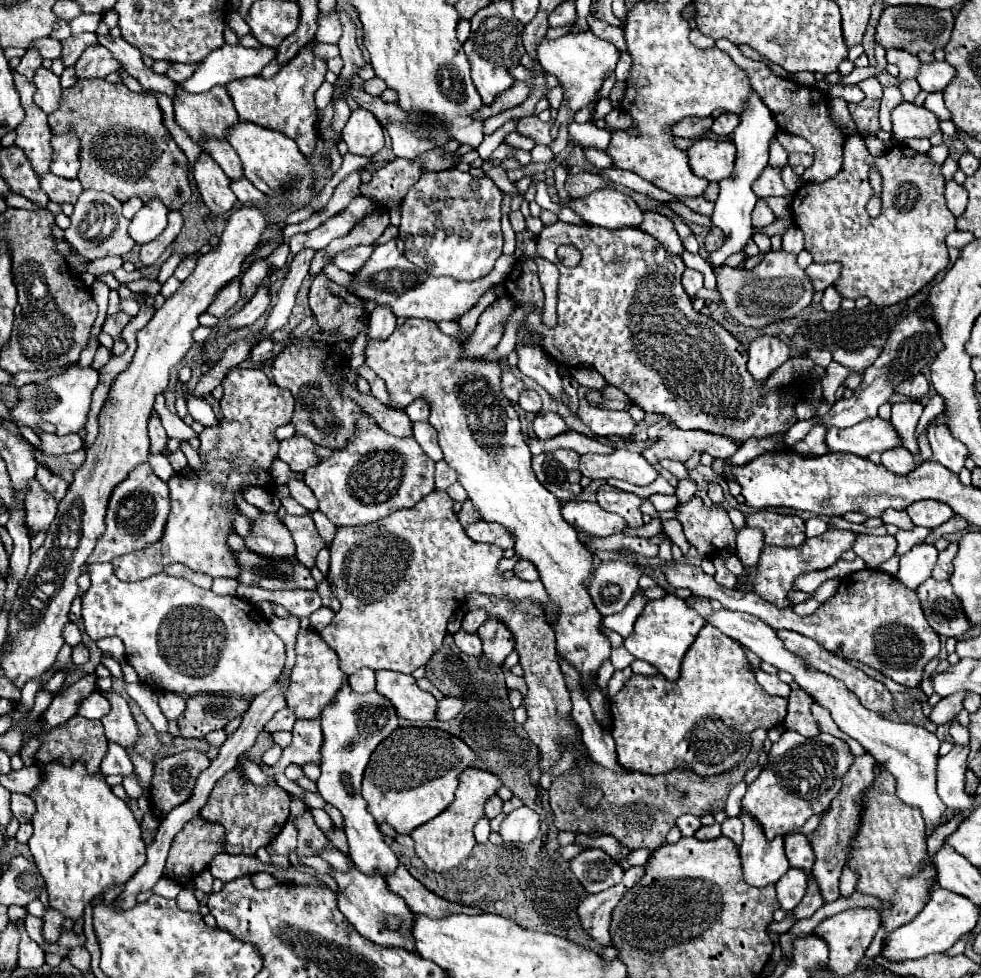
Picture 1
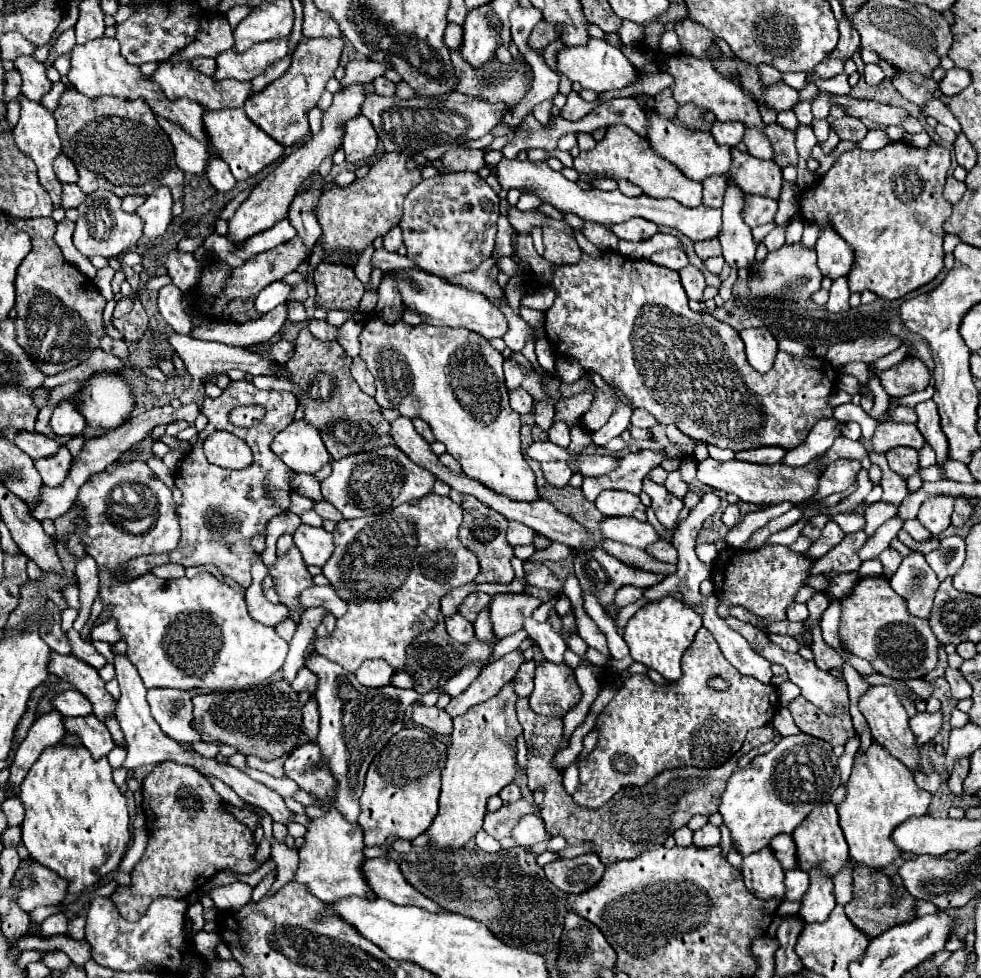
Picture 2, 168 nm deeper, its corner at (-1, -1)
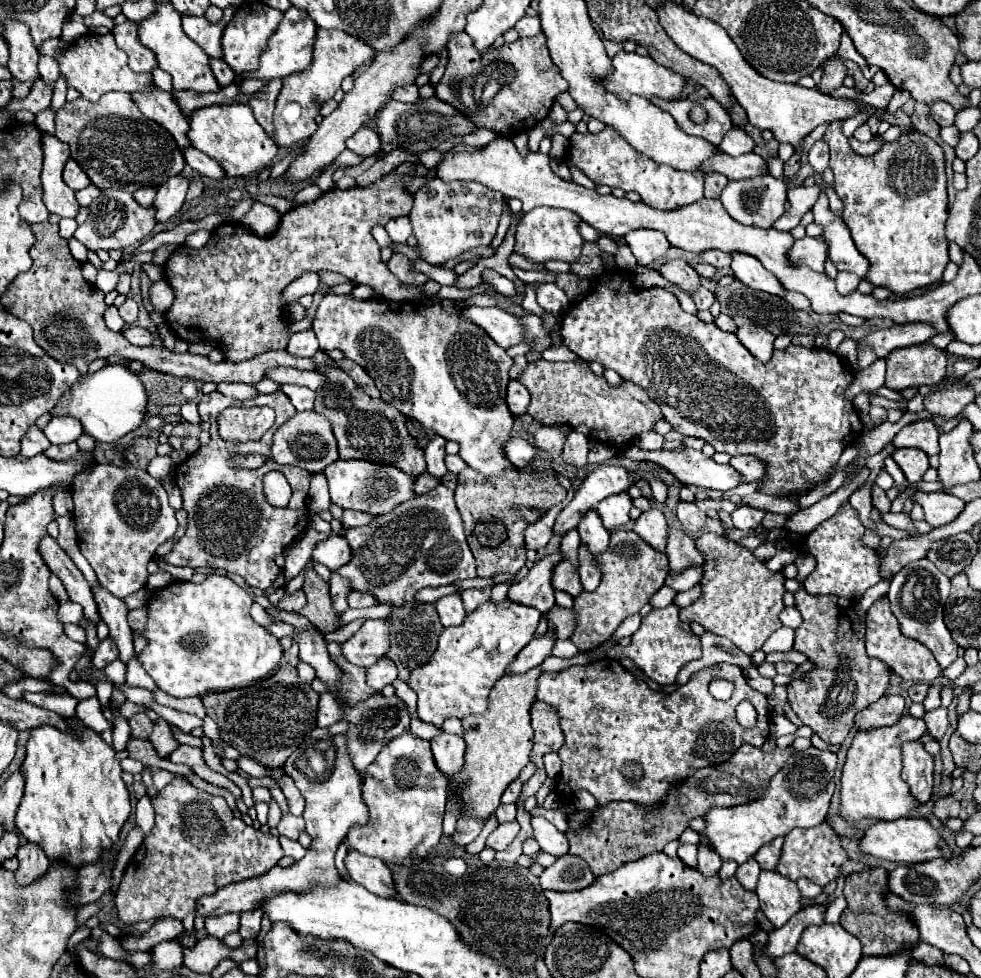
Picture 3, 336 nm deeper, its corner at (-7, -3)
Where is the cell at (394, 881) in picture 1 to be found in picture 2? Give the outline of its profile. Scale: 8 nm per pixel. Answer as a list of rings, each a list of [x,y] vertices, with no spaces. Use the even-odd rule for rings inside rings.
[[[387,856],[365,860],[365,866],[361,866],[361,872],[365,874],[365,882],[369,882],[369,886],[373,886],[373,892],[377,898],[385,898],[385,900],[401,904],[401,906],[419,906],[429,912],[443,910],[435,902],[431,902],[429,898],[419,894],[401,876],[399,866]]]

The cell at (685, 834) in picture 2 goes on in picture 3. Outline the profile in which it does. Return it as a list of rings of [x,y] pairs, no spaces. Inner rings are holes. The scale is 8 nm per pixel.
[[[679,844],[677,856],[679,856],[687,866],[695,866],[695,860],[697,860],[697,846],[695,846],[695,844]]]

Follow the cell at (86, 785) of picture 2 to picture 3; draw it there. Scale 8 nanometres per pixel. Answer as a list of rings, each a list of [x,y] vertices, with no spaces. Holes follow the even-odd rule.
[[[71,718],[69,724],[77,728],[79,738],[73,738],[73,736],[69,736],[69,734],[63,734],[63,732],[59,732],[59,730],[53,728],[53,726],[39,726],[39,728],[33,728],[33,730],[31,730],[31,738],[27,740],[27,756],[25,756],[25,762],[23,762],[23,766],[21,766],[21,772],[25,774],[25,794],[23,794],[23,800],[21,800],[19,808],[17,808],[15,826],[17,826],[17,830],[19,830],[29,842],[39,844],[39,846],[45,850],[45,854],[47,854],[47,858],[49,858],[51,862],[65,862],[65,864],[69,864],[69,866],[73,866],[73,868],[81,868],[81,866],[85,866],[85,864],[95,864],[95,862],[99,862],[99,860],[101,860],[101,854],[103,854],[103,846],[113,846],[113,844],[117,844],[119,832],[121,832],[123,824],[127,822],[127,818],[129,818],[129,814],[131,814],[131,802],[129,802],[127,786],[125,786],[125,782],[121,780],[121,766],[119,766],[119,760],[115,758],[117,752],[115,752],[111,746],[107,746],[95,730],[83,726],[77,718]]]

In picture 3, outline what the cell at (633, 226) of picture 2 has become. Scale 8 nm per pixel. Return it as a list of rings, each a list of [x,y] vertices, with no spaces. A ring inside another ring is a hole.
[[[643,228],[629,232],[625,236],[625,242],[629,244],[639,266],[649,266],[655,260],[663,258],[665,250],[669,248],[669,240],[663,236],[663,232],[643,230]]]

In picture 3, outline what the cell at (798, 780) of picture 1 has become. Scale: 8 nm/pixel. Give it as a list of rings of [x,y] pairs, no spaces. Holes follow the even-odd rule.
[[[815,746],[793,752],[787,764],[767,780],[763,794],[743,806],[711,808],[707,812],[707,830],[701,834],[701,842],[711,844],[721,858],[747,862],[757,850],[777,836],[787,836],[793,828],[811,828],[825,820],[829,800],[833,794],[833,774],[837,768],[837,754],[831,750],[819,750]]]

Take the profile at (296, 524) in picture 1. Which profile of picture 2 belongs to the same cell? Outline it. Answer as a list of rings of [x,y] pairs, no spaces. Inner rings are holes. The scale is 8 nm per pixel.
[[[301,524],[297,532],[293,534],[293,540],[295,540],[295,546],[301,550],[303,560],[307,564],[323,568],[333,554],[333,534],[329,534],[323,528]]]

